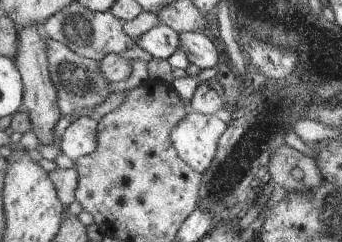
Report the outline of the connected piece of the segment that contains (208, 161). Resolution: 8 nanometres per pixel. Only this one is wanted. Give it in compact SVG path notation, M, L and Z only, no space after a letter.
M192 110L174 127L170 140L195 171L210 174L216 164L218 143L228 129L215 114L203 115Z

